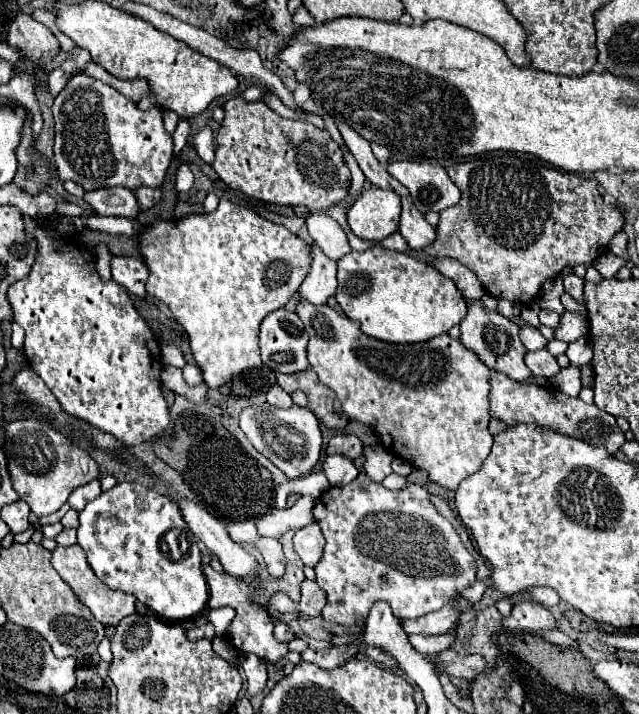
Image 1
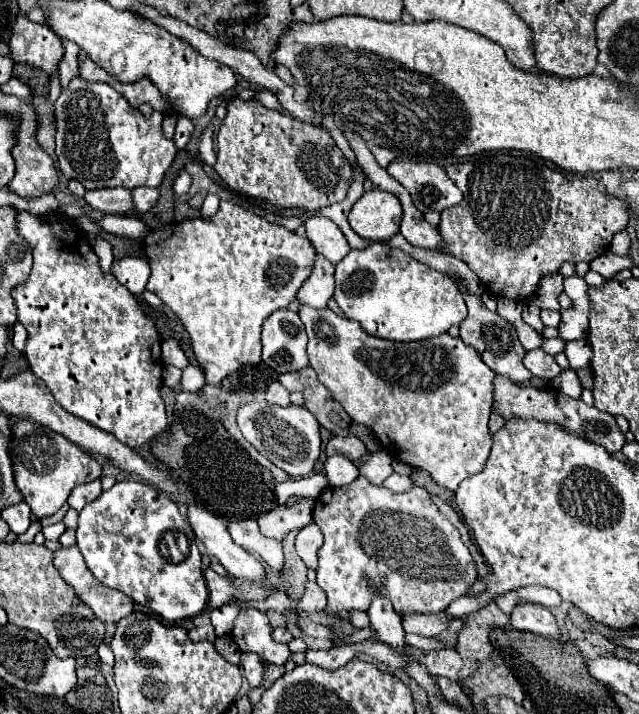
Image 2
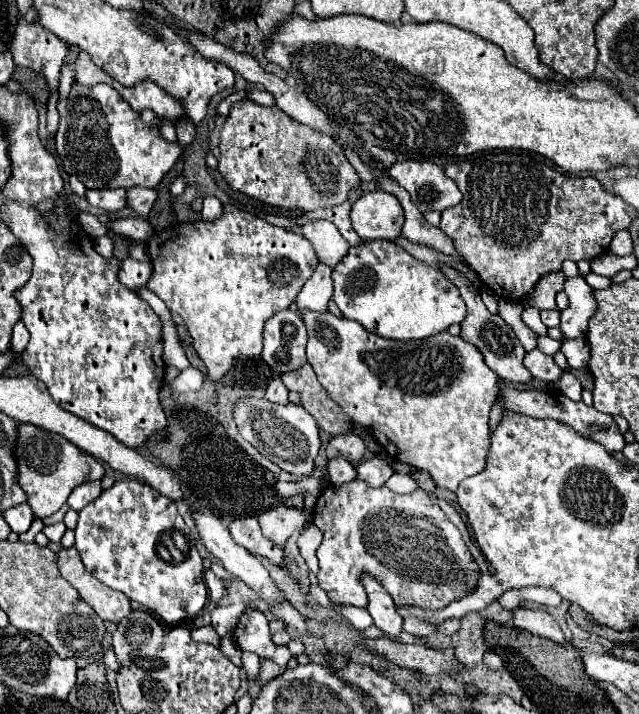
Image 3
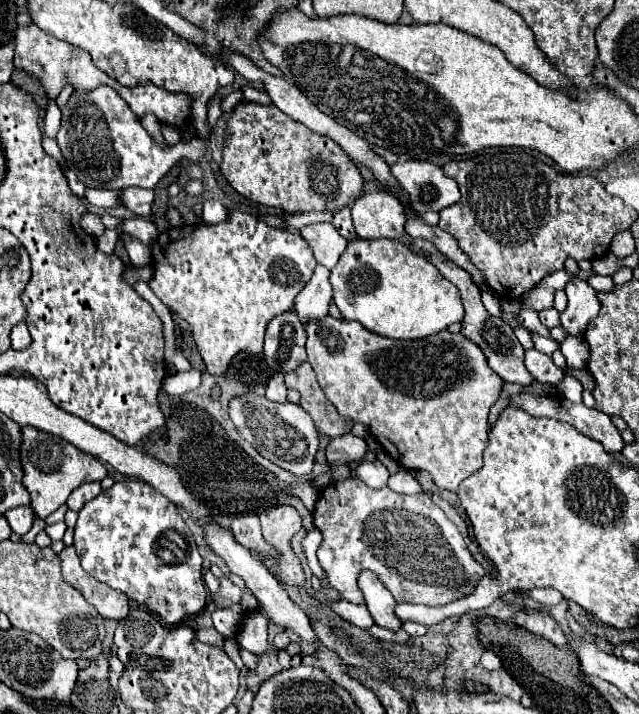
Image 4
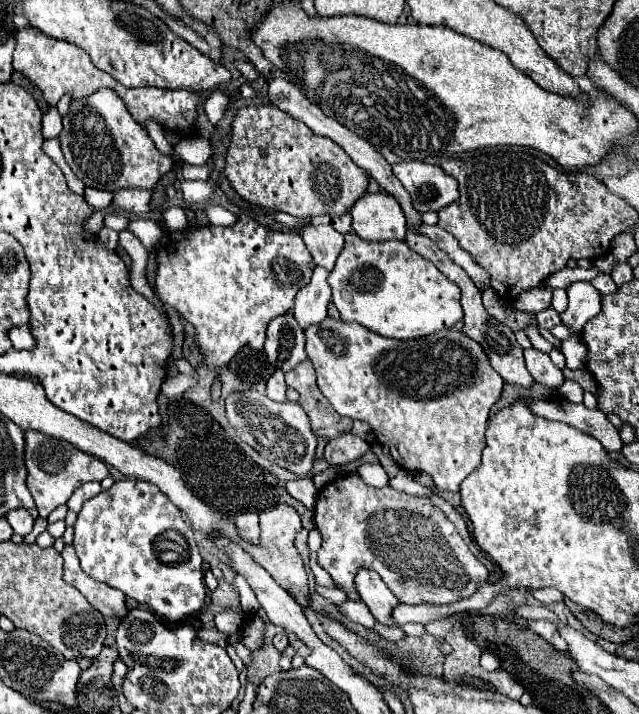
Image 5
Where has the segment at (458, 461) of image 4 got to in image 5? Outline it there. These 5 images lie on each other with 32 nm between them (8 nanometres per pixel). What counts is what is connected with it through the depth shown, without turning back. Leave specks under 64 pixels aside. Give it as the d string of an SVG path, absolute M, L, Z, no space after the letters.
M326 318L324 322L316 324L316 326L310 326L306 330L306 352L308 352L308 358L312 360L314 368L316 368L316 374L318 374L318 388L320 392L328 398L328 402L332 404L332 408L336 408L338 414L342 416L348 416L352 420L364 420L372 426L378 442L386 444L394 462L408 470L408 472L426 472L432 476L434 484L438 490L448 490L448 492L458 492L460 490L460 484L462 480L480 464L480 456L482 456L482 448L486 446L486 438L484 438L484 430L486 430L486 420L488 420L488 414L490 414L490 408L498 402L500 394L502 394L502 386L504 386L504 380L500 378L500 374L490 366L488 362L488 356L484 354L484 348L464 336L460 330L442 330L442 332L436 332L436 334L430 334L426 338L420 338L420 340L394 340L394 338L384 338L384 336L378 336L370 330L366 330L364 326L360 324L346 324L342 320L332 320L332 318Z

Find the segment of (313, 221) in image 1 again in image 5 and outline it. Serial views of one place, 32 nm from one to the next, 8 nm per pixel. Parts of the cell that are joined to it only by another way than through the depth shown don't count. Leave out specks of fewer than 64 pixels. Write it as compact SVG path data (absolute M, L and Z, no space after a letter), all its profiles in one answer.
M308 226L302 232L302 240L306 242L314 262L318 266L324 266L326 270L332 270L342 246L344 246L342 234L336 232L332 226Z

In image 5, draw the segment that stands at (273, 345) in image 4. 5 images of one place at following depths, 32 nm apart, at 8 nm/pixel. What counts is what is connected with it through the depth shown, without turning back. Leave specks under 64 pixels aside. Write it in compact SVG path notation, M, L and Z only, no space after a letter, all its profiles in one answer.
M288 312L284 316L274 318L268 324L264 352L272 366L276 366L282 372L288 372L296 364L306 360L304 342L306 342L304 332L296 324L294 316Z

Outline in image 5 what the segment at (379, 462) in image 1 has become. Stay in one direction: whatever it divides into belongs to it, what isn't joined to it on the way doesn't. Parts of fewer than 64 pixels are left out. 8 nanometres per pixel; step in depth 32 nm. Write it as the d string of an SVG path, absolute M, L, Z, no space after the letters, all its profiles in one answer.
M362 464L358 468L358 474L362 476L364 482L368 482L374 488L382 488L388 484L388 476L380 464Z

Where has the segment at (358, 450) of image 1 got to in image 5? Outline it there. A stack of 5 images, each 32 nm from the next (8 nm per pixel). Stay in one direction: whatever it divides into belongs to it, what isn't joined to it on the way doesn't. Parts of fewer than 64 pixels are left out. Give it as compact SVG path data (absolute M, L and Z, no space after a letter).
M346 432L346 434L340 434L338 438L334 438L326 444L324 458L328 464L336 466L336 464L346 464L346 462L358 460L368 450L370 450L370 444L366 440L358 438L352 432Z

